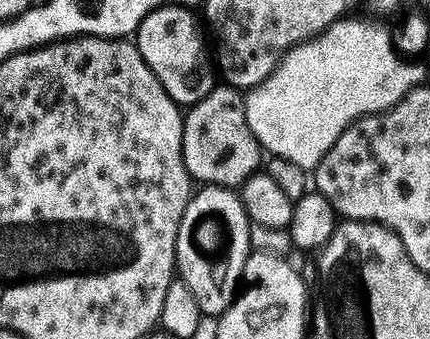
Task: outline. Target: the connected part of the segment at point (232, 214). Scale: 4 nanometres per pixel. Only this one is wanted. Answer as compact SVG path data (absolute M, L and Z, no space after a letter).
M216 185L202 187L198 190L191 196L188 207L184 211L184 219L180 223L180 235L178 236L180 256L176 273L196 297L203 317L222 318L234 305L234 300L238 298L244 285L242 276L252 252L250 216L244 211L242 198L235 190Z

